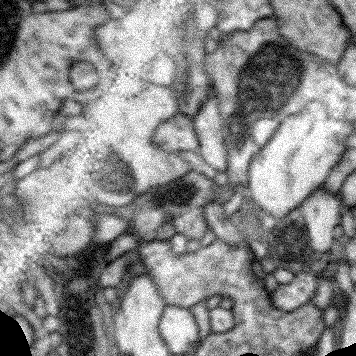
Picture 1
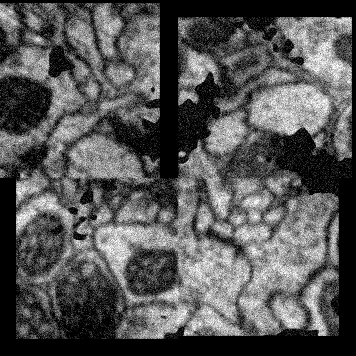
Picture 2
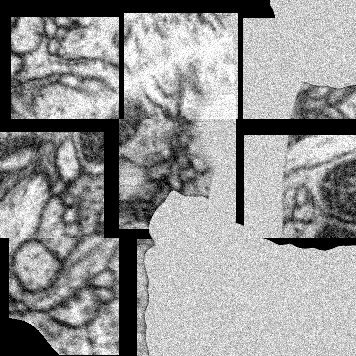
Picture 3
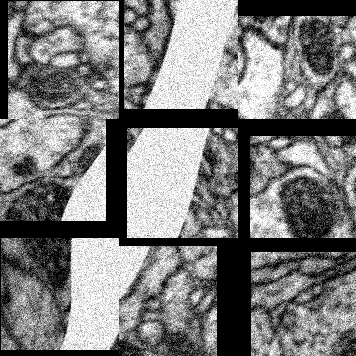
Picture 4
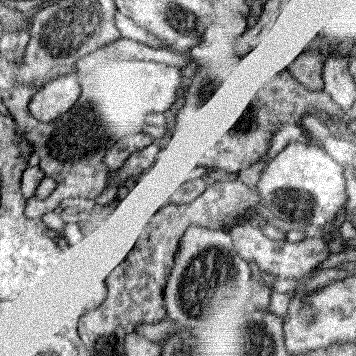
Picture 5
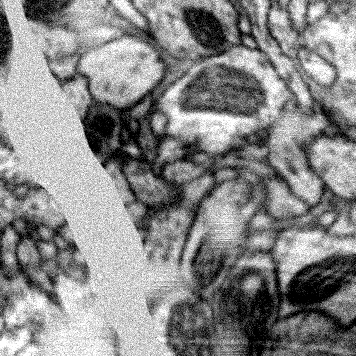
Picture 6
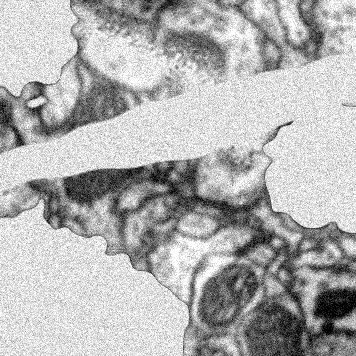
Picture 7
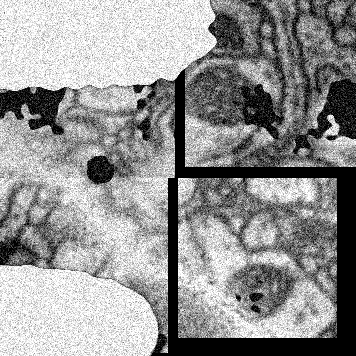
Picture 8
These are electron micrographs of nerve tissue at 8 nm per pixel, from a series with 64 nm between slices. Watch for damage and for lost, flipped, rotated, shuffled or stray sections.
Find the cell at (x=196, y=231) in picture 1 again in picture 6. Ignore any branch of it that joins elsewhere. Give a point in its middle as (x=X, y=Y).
(x=145, y=140)

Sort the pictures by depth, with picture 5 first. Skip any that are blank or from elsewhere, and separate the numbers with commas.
5, 7, 2, 6, 8, 3, 4, 1

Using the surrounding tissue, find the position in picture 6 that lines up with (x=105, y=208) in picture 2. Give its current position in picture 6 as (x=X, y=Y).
(x=318, y=218)

